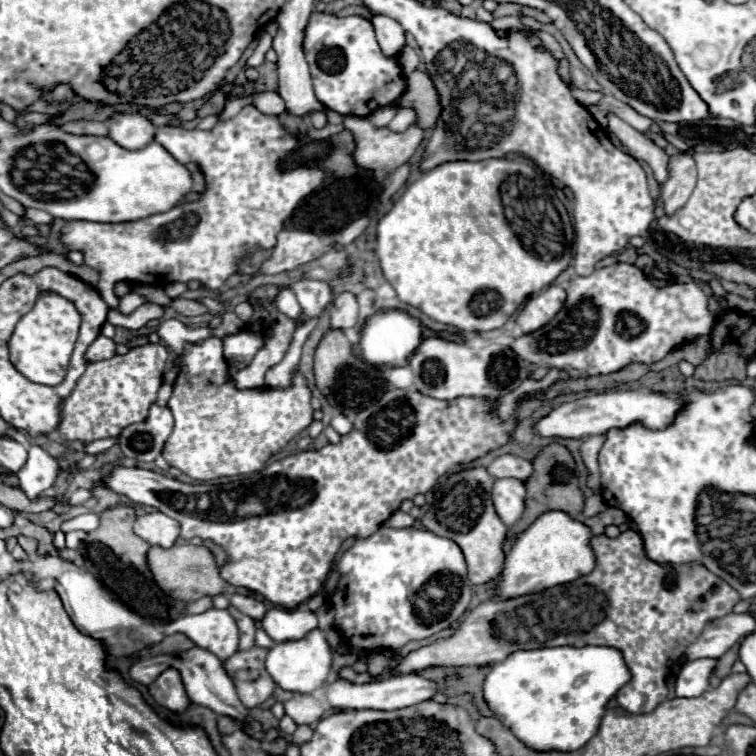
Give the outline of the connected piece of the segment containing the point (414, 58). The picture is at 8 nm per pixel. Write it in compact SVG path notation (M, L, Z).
M406 46L406 48L402 50L402 58L400 58L400 62L402 62L404 72L408 74L408 72L412 72L412 70L416 70L416 68L418 68L420 58L418 58L418 54L416 54L416 50L414 50L414 48Z

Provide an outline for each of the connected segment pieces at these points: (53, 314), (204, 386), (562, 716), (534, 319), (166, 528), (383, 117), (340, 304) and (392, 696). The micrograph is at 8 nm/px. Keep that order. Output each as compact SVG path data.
M40 292L34 308L20 318L10 338L10 362L18 372L22 372L30 382L56 386L64 380L70 364L70 352L74 350L78 328L82 316L70 300L58 296L56 292Z
M216 336L206 338L198 344L186 344L184 354L176 362L180 362L180 372L174 384L172 398L168 402L168 408L174 414L174 430L166 440L162 454L170 466L182 470L194 480L204 482L222 476L242 476L260 472L272 454L276 454L290 440L306 432L314 420L314 410L310 406L310 390L300 374L294 376L294 386L288 390L236 390L228 374L226 360L222 356L222 340Z
M606 646L518 650L496 664L484 684L484 700L506 728L536 752L574 752L598 730L608 700L630 680L620 650Z
M550 286L546 292L528 298L524 308L520 310L516 324L522 328L522 334L536 332L538 328L546 326L562 308L566 300L566 292L560 286Z
M152 512L138 516L134 522L134 532L146 540L150 546L162 546L170 548L176 544L180 536L180 524L178 520L162 514L162 512Z
M390 106L390 108L378 108L378 110L372 112L368 118L370 118L370 122L372 122L376 128L384 128L384 126L390 124L390 120L394 118L394 114L396 114L396 108Z
M342 292L336 294L330 306L330 328L332 330L348 330L358 322L358 304L356 296Z
M416 674L406 676L394 676L380 682L368 682L368 684L354 684L346 678L334 678L326 686L326 698L332 708L336 710L398 710L406 706L420 704L424 700L430 700L436 694L436 684L430 680L424 680Z

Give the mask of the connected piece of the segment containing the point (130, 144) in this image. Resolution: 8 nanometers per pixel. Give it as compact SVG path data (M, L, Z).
M140 112L116 114L108 120L108 128L110 128L108 136L126 150L144 148L154 140L156 134L156 126L152 124L152 120L148 116L142 116Z

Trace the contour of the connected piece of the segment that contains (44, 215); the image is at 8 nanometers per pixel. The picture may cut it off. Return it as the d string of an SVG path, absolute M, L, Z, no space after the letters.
M34 208L26 210L26 216L24 216L24 218L28 218L28 220L30 220L30 222L34 222L34 224L52 224L52 220L54 220L48 212L34 210Z

